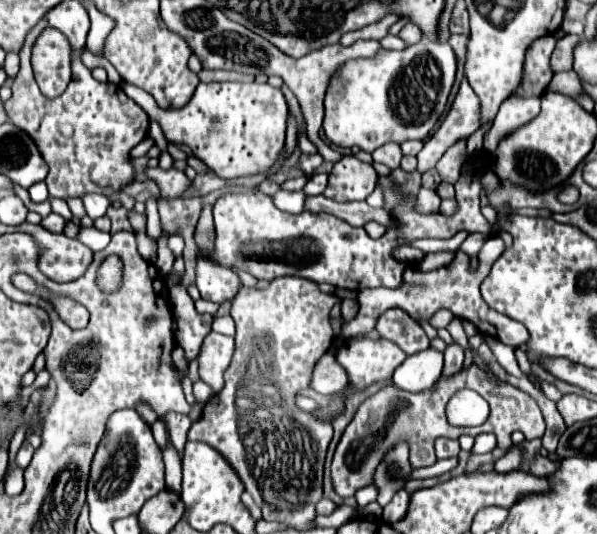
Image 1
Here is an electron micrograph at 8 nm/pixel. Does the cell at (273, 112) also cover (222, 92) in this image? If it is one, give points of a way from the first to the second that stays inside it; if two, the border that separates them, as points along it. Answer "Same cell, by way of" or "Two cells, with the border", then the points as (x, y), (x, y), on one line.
Same cell, by way of (229, 110)

